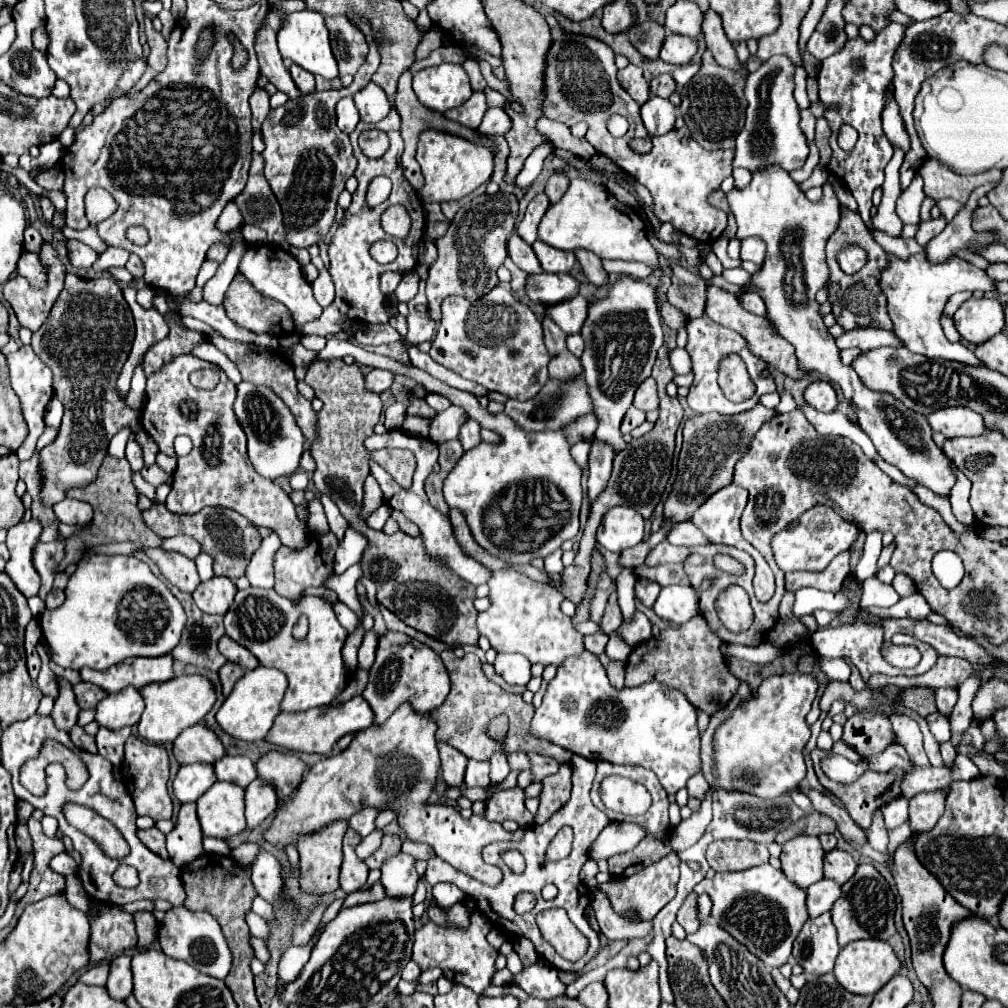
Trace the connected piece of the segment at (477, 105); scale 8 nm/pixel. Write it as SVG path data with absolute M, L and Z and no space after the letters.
M472 93L472 97L464 105L448 111L446 117L458 121L460 125L478 129L482 117L484 117L484 111L486 111L486 97L484 97L484 93Z

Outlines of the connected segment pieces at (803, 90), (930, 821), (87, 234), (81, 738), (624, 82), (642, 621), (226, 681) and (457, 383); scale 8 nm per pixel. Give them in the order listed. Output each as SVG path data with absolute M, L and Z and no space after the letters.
M796 67L796 73L794 73L794 81L796 81L796 89L794 89L794 97L796 97L796 103L800 109L809 108L811 102L807 94L807 78L800 78L802 69Z
M944 791L918 793L910 799L910 829L912 833L928 831L944 813Z
M64 227L62 231L64 231L64 237L66 239L78 239L78 241L86 243L88 247L92 247L96 253L102 253L106 249L106 245L102 243L102 239L96 235L96 229L94 227L92 229L86 229L86 231L74 231L70 227Z
M76 724L69 732L70 738L74 745L79 749L88 751L90 753L98 753L97 746L95 743L95 738L88 735L83 727Z
M628 65L626 69L618 71L618 81L620 85L628 91L628 95L638 101L640 105L644 105L650 99L650 89L648 89L648 81L642 75L642 69L638 65Z
M636 611L634 619L632 619L630 623L626 623L626 625L622 625L622 627L618 629L618 633L620 633L620 637L622 637L628 645L632 645L632 647L640 645L640 641L648 641L648 639L654 637L654 635L652 635L652 625L650 625L648 617L646 617L644 613L640 613L640 611Z
M226 663L224 667L220 667L218 675L220 675L220 681L222 681L222 695L228 697L230 691L232 691L232 687L234 687L234 683L244 675L244 671L242 671L240 665Z
M410 347L408 355L410 355L410 361L412 361L414 367L424 369L424 371L430 373L432 377L436 377L436 379L448 383L450 387L456 387L456 389L462 389L462 391L470 391L470 393L474 393L474 395L478 395L478 397L488 397L488 393L490 393L490 391L488 391L486 387L482 387L480 383L468 381L468 379L456 375L454 371L450 371L450 369L438 365L428 353L420 353L416 347Z

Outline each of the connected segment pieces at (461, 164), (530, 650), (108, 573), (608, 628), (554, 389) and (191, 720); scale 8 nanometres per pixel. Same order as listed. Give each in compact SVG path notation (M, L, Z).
M436 129L422 131L416 151L416 161L420 163L426 181L424 187L418 191L422 203L444 203L470 195L474 189L478 189L482 183L490 179L494 167L492 159L494 159L492 151L484 149L482 145L470 143L462 137L448 135Z
M500 569L490 575L488 587L490 587L488 599L492 601L492 605L478 615L478 631L480 635L488 633L488 641L492 649L496 649L498 653L522 653L530 663L542 663L542 665L560 665L566 657L584 651L582 635L574 629L570 617L566 617L560 611L560 603L564 601L564 595L556 591L552 585L538 583L514 569Z
M92 555L90 559L82 559L78 561L78 569L70 575L68 579L68 585L66 585L66 601L56 607L56 609L46 609L40 617L38 617L38 623L40 623L40 629L44 633L44 639L46 643L50 645L50 649L54 651L52 653L52 661L56 661L60 667L70 667L74 671L82 669L82 667L92 667L92 669L108 669L128 657L146 657L144 653L150 653L152 657L158 657L158 655L168 655L176 643L180 641L180 635L182 635L182 629L186 625L186 613L182 609L182 605L178 603L178 599L170 593L170 589L150 571L150 567L136 559L136 557L128 557L128 555Z
M612 593L610 599L608 599L604 617L602 617L602 621L600 621L600 627L602 627L602 631L604 631L606 635L610 635L612 631L616 631L616 629L620 627L620 623L622 623L622 613L620 613L620 607L618 607L618 603L616 603L616 593Z
M578 377L576 381L568 381L568 383L548 381L548 385L534 399L528 399L524 403L508 399L504 413L512 421L516 421L516 425L520 425L522 429L528 429L528 431L546 431L546 429L556 431L562 425L578 419L580 415L592 413L592 401L590 401L590 395L588 395L588 389L586 389L586 383L584 383L582 377Z
M182 675L166 683L152 683L140 693L146 701L146 709L138 723L138 735L150 743L172 743L186 727L200 723L216 701L210 681L200 675Z

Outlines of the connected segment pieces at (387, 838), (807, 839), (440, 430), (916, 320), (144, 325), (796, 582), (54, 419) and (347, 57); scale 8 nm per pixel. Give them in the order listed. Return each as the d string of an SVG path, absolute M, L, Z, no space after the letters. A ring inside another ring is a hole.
M384 835L382 845L364 863L368 865L368 869L378 869L384 859L394 857L396 853L400 853L400 839L396 835Z
M798 835L782 845L782 873L800 889L822 879L822 859L824 849L820 847L818 837Z
M450 405L446 411L438 413L434 419L434 427L432 427L432 439L434 443L444 443L450 439L458 437L460 425L464 425L464 421L468 421L468 413L462 407Z
M888 253L888 265L880 273L878 285L888 301L888 315L894 323L892 331L902 341L902 347L932 359L942 357L968 365L978 365L978 359L970 349L966 349L962 343L950 343L946 339L940 317L950 295L958 291L996 291L996 281L990 279L982 269L966 263L960 257L956 257L956 261L932 263L928 261L926 253L916 253L908 259L900 259L894 253Z
M124 285L122 293L124 293L124 299L128 301L128 305L132 309L134 323L136 323L136 339L134 339L132 351L130 351L128 361L124 363L124 367L120 371L120 377L116 381L116 391L120 393L120 397L126 397L128 391L130 391L130 379L134 375L134 369L138 365L142 365L144 353L148 351L148 345L154 345L156 341L160 341L160 339L164 339L168 335L168 325L154 307L144 309L144 307L138 305L136 287Z
M844 551L832 559L832 563L822 573L788 573L786 575L786 591L798 591L802 587L816 587L824 591L838 593L842 589L844 579L850 573L850 557L852 551Z
M52 397L52 401L48 401L48 409L44 411L46 427L58 427L60 419L62 419L62 411L64 411L62 403L56 397Z
M326 17L326 25L330 29L330 43L340 75L354 75L368 55L368 43L362 31L346 17Z

